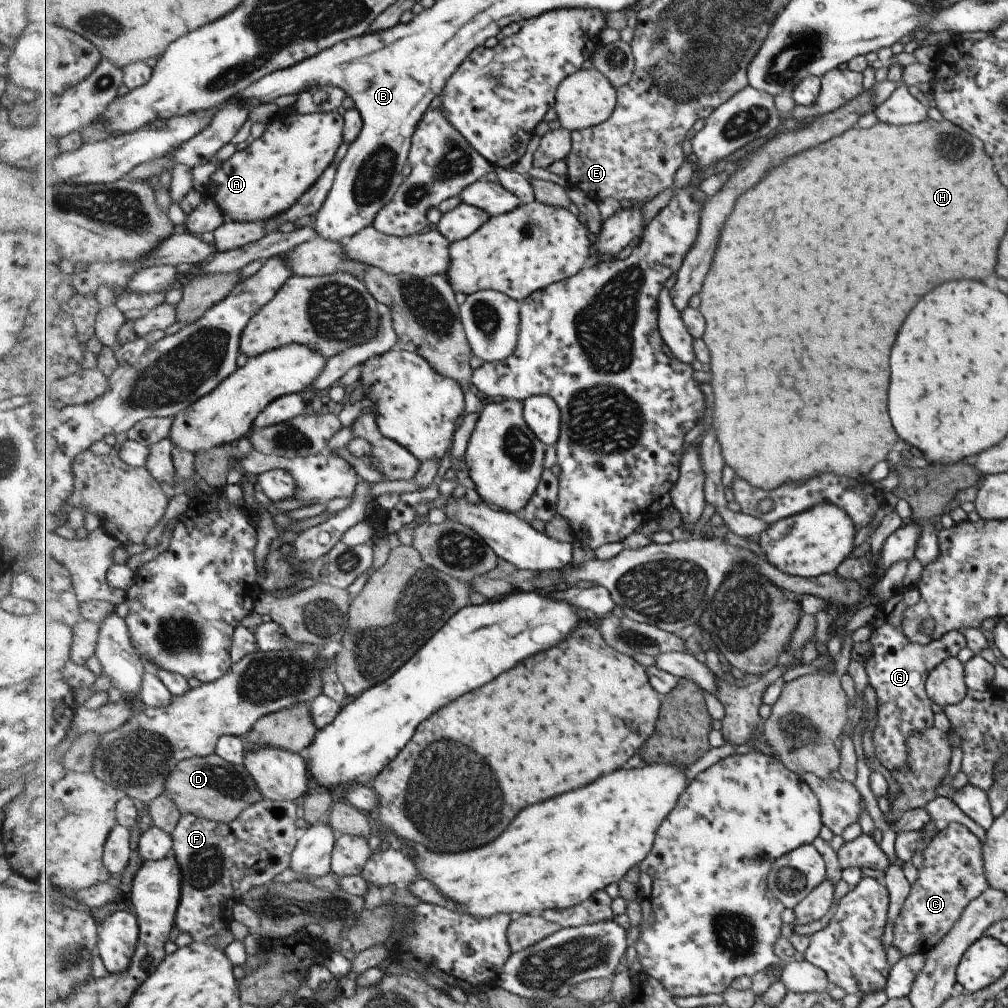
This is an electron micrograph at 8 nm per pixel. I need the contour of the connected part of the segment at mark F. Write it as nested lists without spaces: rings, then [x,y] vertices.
[[[263,799],[250,806],[237,820],[220,823],[193,813],[182,815],[175,832],[173,854],[179,861],[183,873],[182,902],[176,915],[175,927],[180,932],[187,932],[195,941],[205,941],[227,929],[234,920],[234,906],[241,896],[252,888],[270,883],[277,874],[292,866],[292,856],[298,846],[302,833],[297,828],[297,806],[292,801],[271,801]]]

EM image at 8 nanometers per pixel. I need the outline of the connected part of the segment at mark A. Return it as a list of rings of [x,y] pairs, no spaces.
[[[340,110],[330,113],[303,113],[281,111],[269,123],[265,134],[242,151],[231,155],[209,176],[204,186],[207,196],[213,197],[231,220],[240,223],[267,222],[286,213],[310,188],[322,178],[323,172],[335,160],[337,150],[344,142],[346,120]]]

